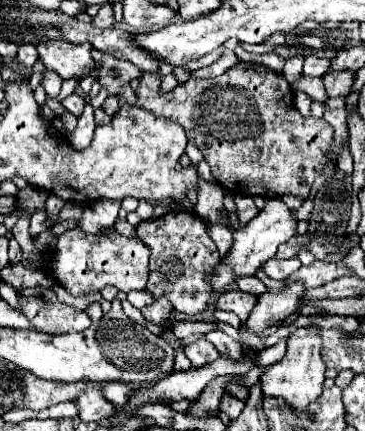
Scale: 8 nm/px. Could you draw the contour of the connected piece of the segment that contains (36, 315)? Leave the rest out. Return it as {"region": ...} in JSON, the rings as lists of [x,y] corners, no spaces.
{"region":[[[21,287],[19,311],[31,321],[35,331],[43,333],[83,331],[91,325],[91,319],[85,311],[77,311],[75,307],[61,303],[47,287],[37,287],[33,295],[27,295],[27,291]]]}

